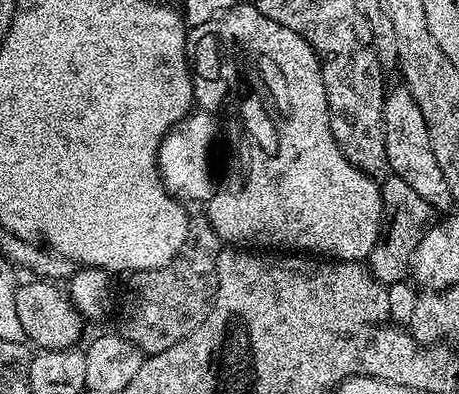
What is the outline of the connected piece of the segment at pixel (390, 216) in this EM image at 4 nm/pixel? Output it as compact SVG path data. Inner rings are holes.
M393 173L387 174L387 176L387 179L383 178L380 183L382 188L382 228L368 260L370 272L383 285L403 282L411 274L416 249L426 231L432 226L432 218L430 219L432 209L428 205L428 201L424 201L424 197L420 197L420 193L416 193L416 189L412 189L412 185L408 185L408 181L404 181Z

